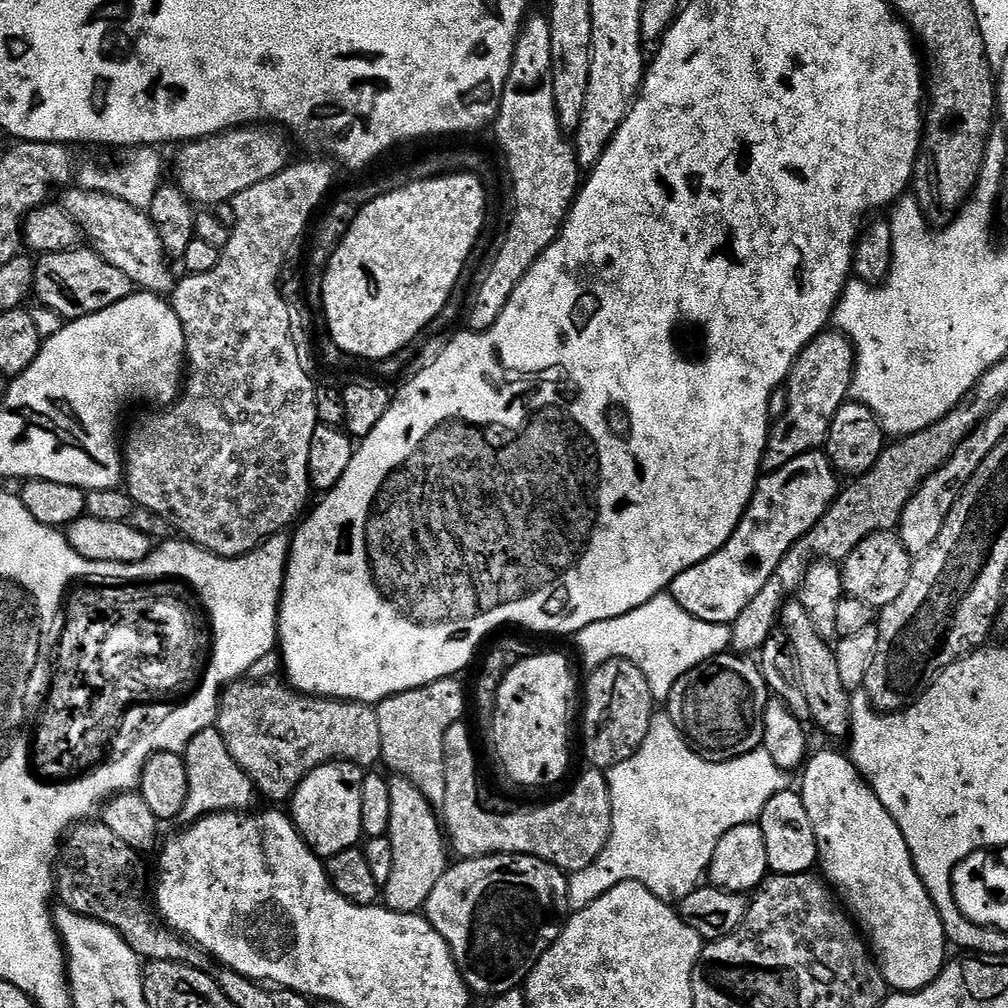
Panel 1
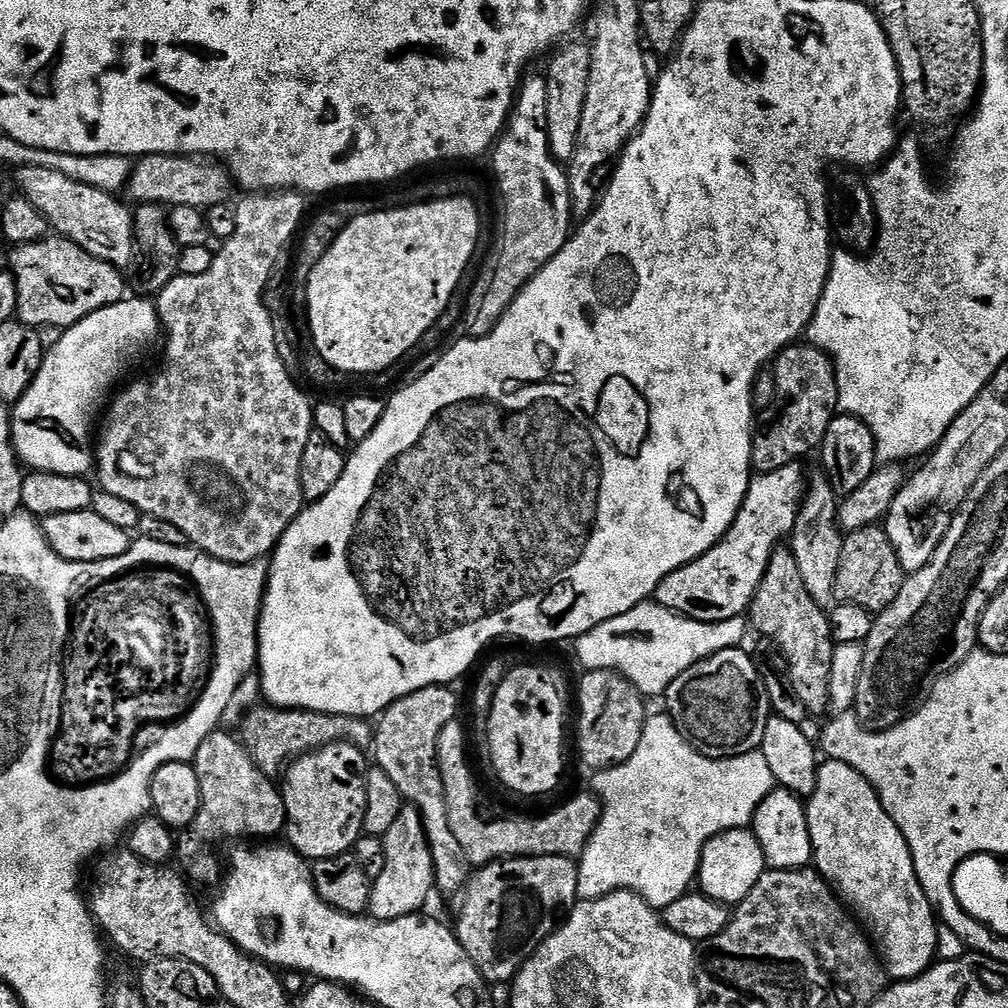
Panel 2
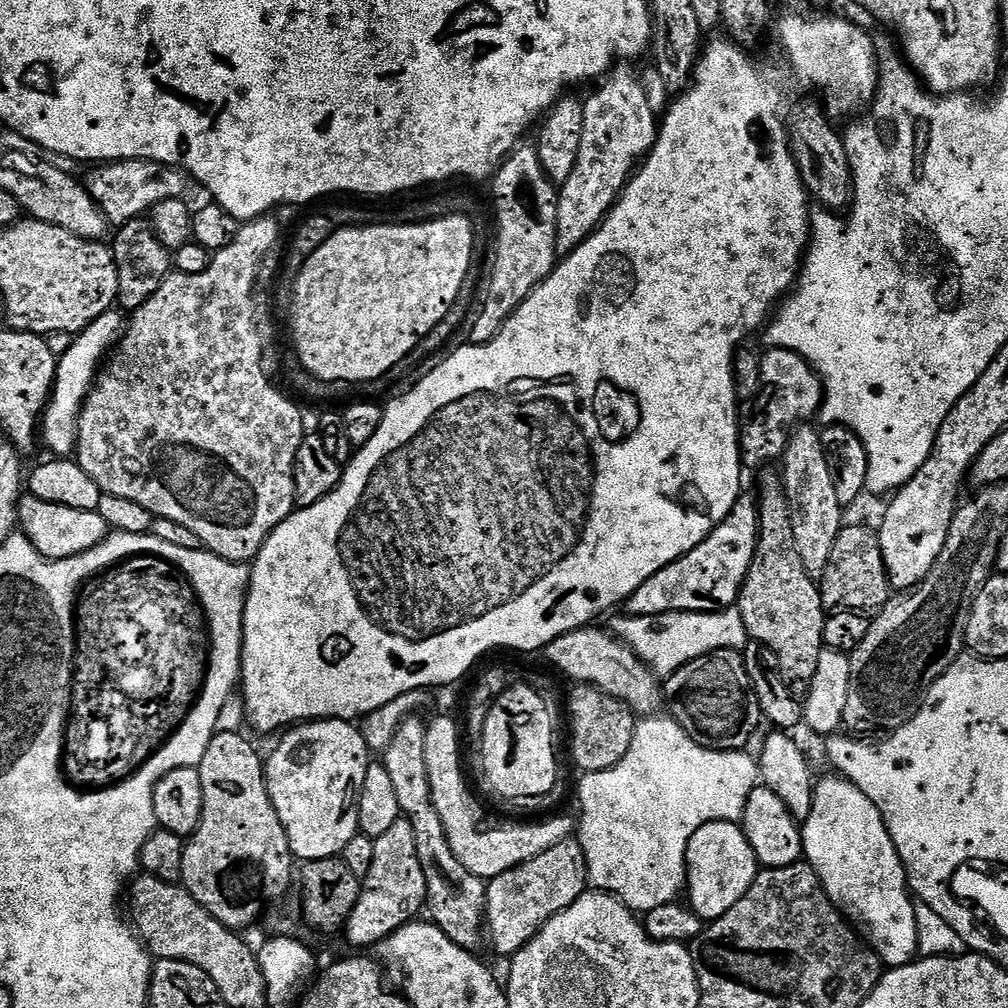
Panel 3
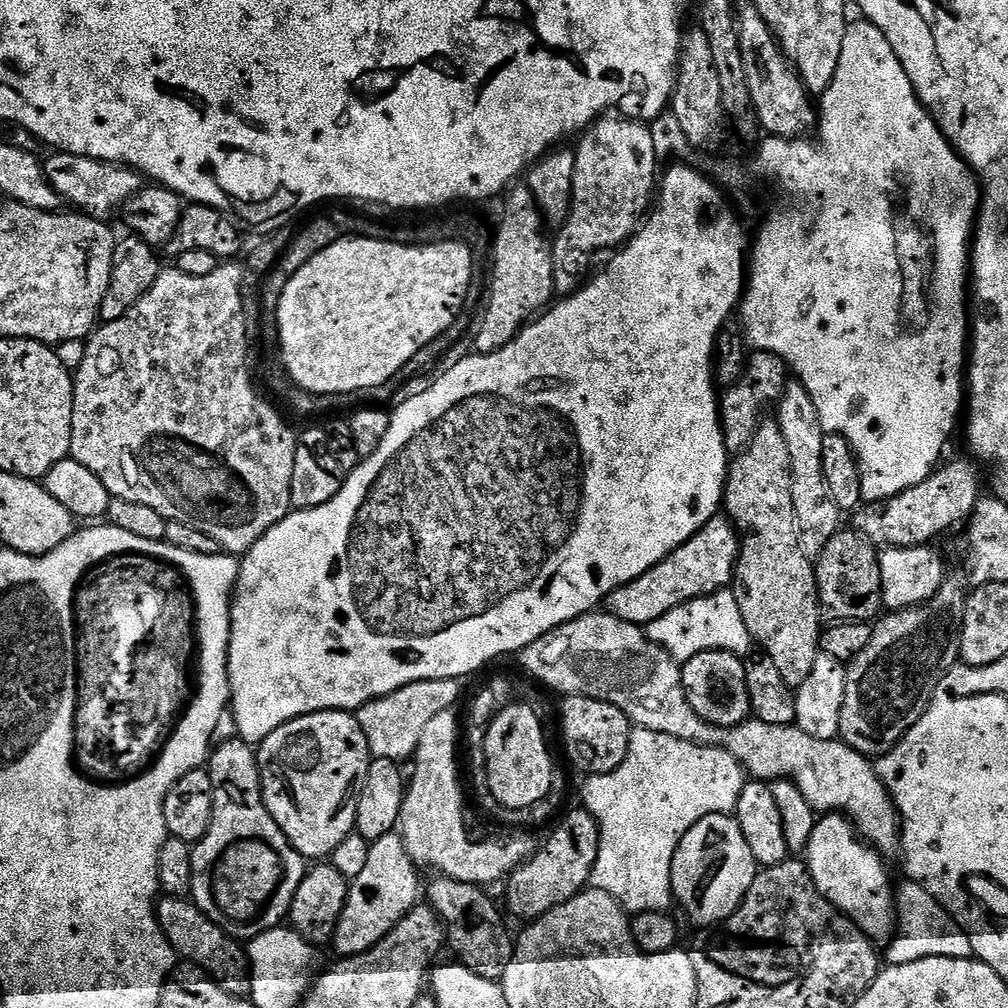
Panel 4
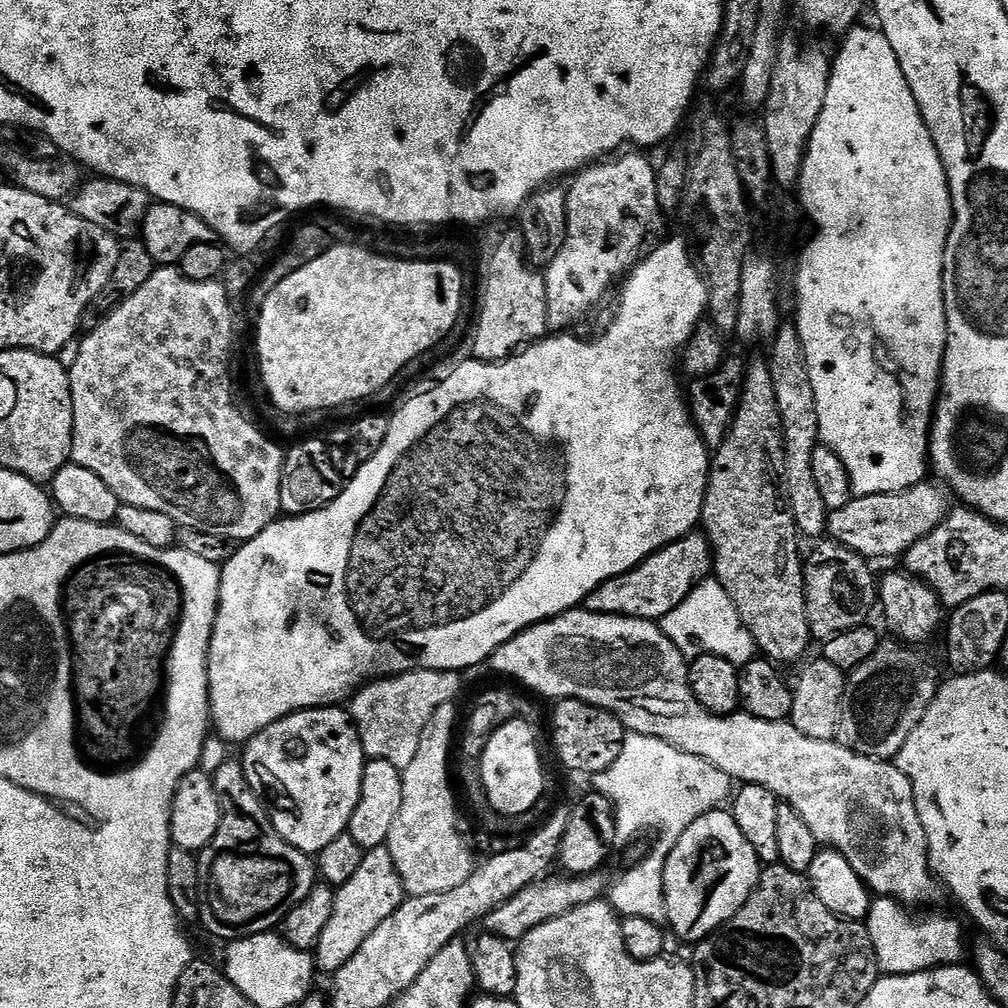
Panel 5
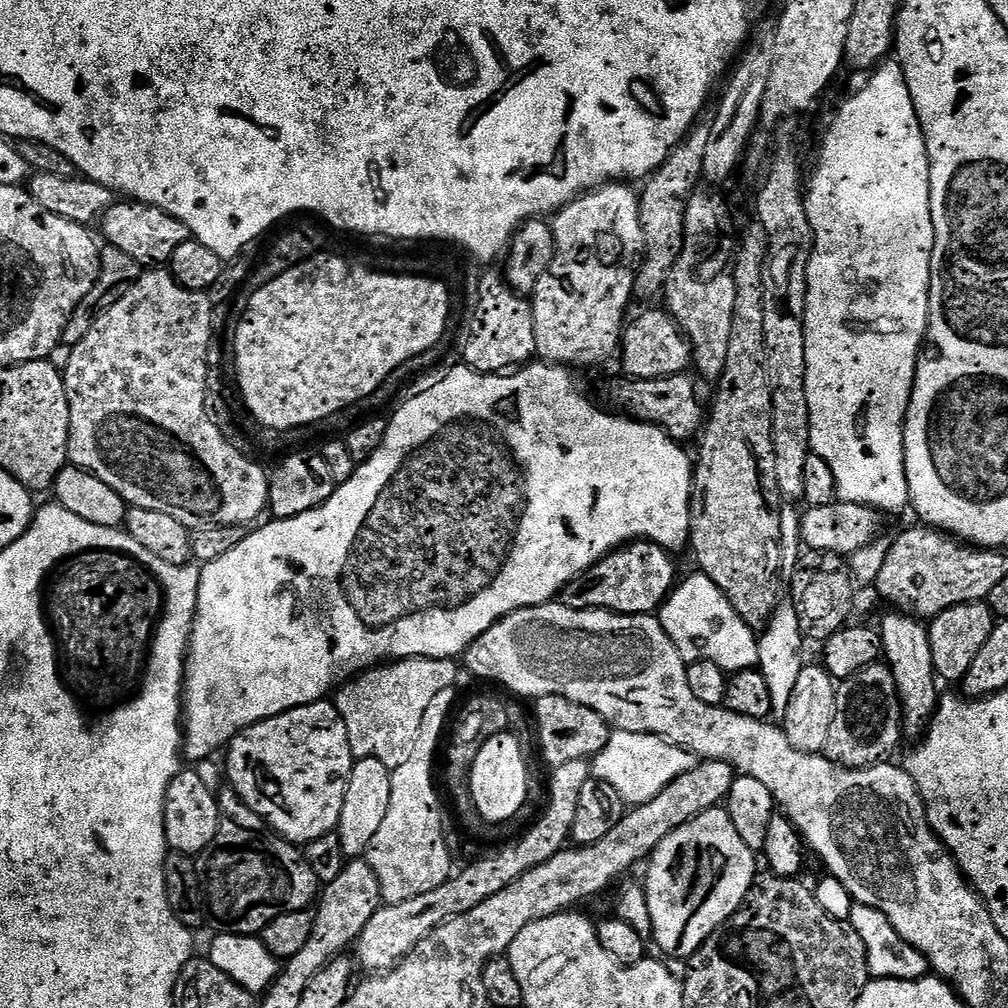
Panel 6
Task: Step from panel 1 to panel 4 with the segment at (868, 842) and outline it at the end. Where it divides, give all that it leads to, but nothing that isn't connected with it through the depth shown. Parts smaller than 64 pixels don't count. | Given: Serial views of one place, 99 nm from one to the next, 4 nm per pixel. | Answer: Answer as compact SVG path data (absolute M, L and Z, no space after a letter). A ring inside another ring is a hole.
M824 814L817 819L806 853L812 880L833 908L849 916L862 934L877 945L891 941L896 930L894 880L888 877L885 857L865 842L843 814Z

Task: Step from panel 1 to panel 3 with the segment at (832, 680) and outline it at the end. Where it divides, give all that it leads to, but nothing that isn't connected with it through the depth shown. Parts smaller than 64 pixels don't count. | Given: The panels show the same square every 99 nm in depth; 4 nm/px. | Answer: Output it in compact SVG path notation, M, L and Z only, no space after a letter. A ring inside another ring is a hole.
M772 470L765 471L760 480L760 533L756 543L754 562L750 562L750 570L744 579L740 591L738 607L742 614L742 622L746 626L749 637L755 643L765 644L778 658L778 666L786 686L798 698L808 695L810 682L814 682L814 674L818 670L818 654L822 654L824 646L824 618L826 609L817 581L806 574L806 566L802 566L802 558L798 558L798 546L794 546L794 522L790 514L788 496L779 475Z

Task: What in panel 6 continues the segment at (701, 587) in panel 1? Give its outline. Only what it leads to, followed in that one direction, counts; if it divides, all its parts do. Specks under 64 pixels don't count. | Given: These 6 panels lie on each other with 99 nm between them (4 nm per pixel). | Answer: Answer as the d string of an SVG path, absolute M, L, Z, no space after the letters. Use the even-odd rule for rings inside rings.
M632 542L613 550L579 580L568 585L562 596L563 603L570 608L594 608L619 612L622 616L655 613L678 584L676 564L668 556L671 556L669 549L651 542Z

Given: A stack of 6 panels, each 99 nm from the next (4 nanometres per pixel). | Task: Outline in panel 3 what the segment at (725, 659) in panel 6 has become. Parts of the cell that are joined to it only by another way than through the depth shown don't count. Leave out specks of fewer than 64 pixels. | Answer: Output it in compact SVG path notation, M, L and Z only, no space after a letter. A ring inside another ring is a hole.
M736 606L719 612L671 612L661 616L629 616L627 614L621 616L621 620L614 621L613 629L611 628L616 639L621 640L641 662L647 664L660 678L673 676L676 671L686 666L694 658L702 658L706 654L723 648L743 650L750 643L748 631L742 622L742 614L739 607Z

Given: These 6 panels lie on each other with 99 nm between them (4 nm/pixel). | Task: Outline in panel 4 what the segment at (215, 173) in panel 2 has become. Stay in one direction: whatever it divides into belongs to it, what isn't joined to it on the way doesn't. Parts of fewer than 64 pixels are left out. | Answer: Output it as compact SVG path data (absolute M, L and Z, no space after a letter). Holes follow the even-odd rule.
M59 150L51 155L48 161L43 161L42 167L45 178L52 183L52 189L65 205L73 204L76 207L73 209L83 210L93 218L108 218L111 212L119 213L142 188L141 173L134 168Z

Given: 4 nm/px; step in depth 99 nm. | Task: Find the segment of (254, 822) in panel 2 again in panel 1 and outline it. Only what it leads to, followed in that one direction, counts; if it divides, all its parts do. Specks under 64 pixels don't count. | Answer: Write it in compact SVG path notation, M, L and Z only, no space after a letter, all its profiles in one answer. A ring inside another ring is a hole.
M215 726L198 733L188 743L182 755L186 762L188 779L188 793L183 814L185 821L195 822L204 816L213 816L216 812L247 813L251 809L248 807L258 800L258 793L252 784L252 779L240 769L238 762L234 762L230 750L226 750L226 742L222 734Z

